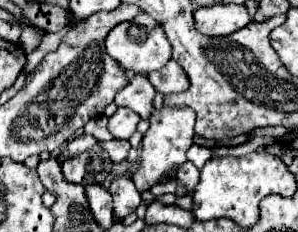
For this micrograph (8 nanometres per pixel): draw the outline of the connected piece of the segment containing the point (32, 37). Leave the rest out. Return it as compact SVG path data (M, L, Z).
M22 25L22 29L24 29L22 45L24 45L24 51L26 51L26 53L30 53L30 51L34 51L34 49L40 45L42 35L40 35L40 31L32 31L30 27L24 27L24 25Z

